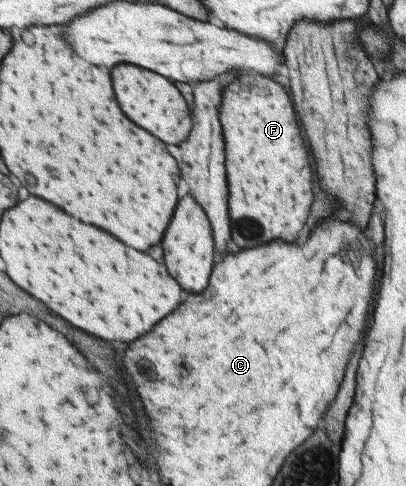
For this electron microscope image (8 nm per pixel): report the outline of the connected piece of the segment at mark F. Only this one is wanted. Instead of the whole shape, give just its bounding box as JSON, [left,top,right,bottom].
[220,72,315,249]

